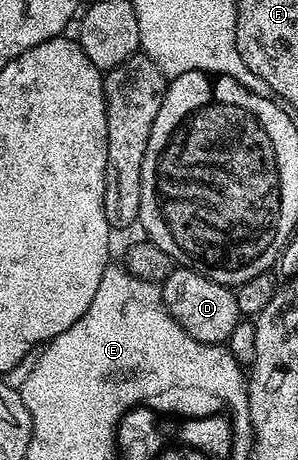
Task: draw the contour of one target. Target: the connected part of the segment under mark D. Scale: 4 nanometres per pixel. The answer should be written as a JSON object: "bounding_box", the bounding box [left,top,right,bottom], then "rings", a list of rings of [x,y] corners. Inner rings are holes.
{"bounding_box":[160,266,240,344],"rings":[[[175,266],[171,275],[160,284],[162,300],[168,313],[196,341],[225,344],[232,329],[240,321],[236,294],[231,288],[220,285],[187,267]]]}

